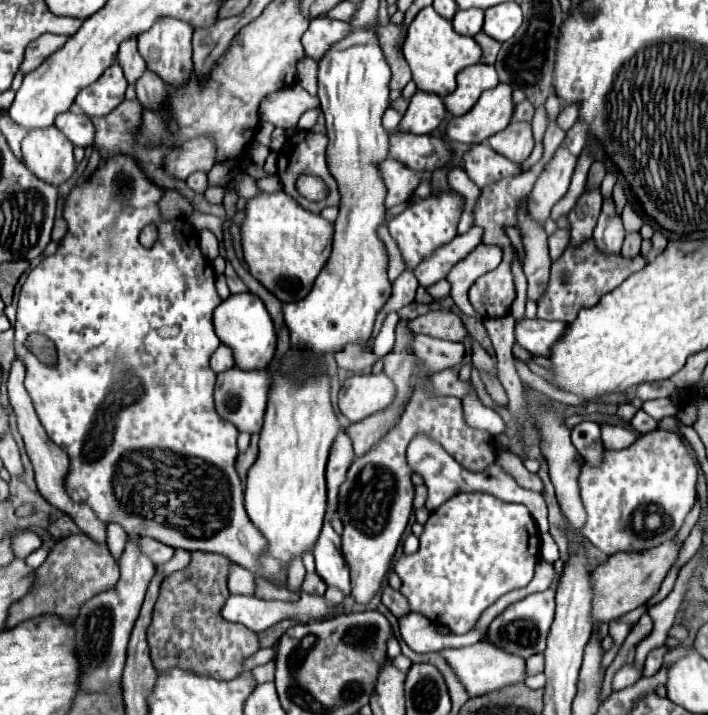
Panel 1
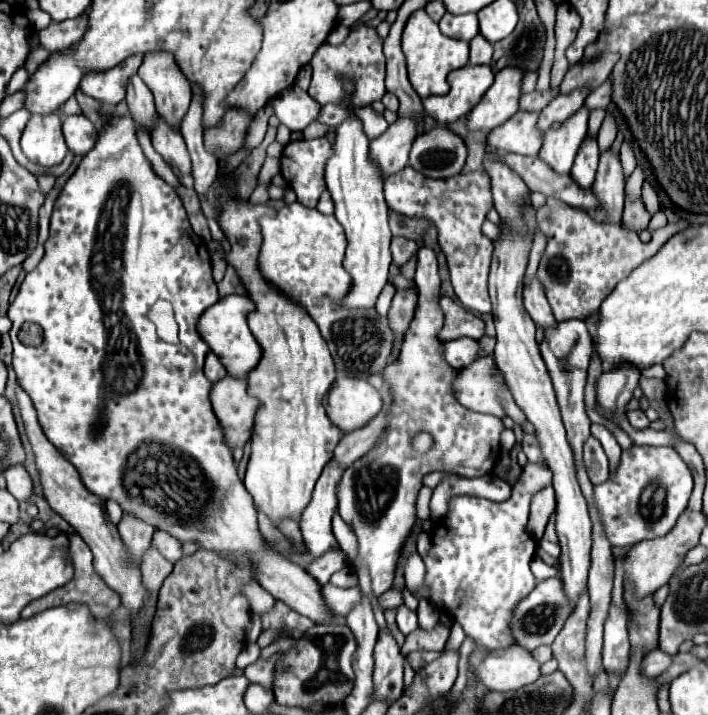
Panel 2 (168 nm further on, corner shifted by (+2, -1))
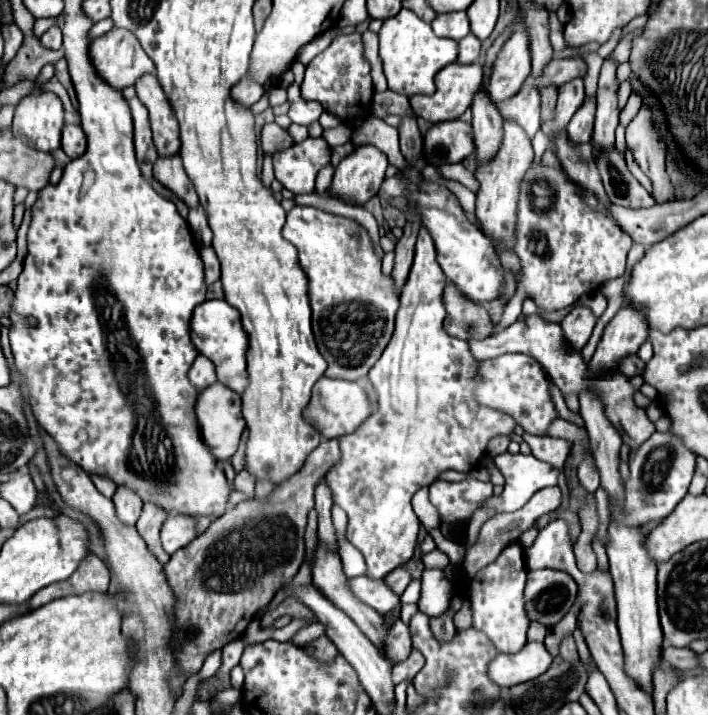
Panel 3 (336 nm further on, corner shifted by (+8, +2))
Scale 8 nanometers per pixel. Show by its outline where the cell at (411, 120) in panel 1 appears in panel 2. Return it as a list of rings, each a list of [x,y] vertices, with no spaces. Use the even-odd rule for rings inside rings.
[[[398,117],[386,133],[372,141],[372,157],[380,163],[382,175],[392,175],[408,165],[412,141],[418,135],[418,123],[412,117]]]

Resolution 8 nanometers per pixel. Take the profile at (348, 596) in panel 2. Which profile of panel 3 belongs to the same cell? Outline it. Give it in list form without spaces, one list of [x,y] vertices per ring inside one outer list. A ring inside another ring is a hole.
[[[358,576],[350,580],[352,592],[368,606],[372,606],[378,614],[388,614],[392,608],[400,604],[400,596],[390,590],[384,580],[370,580],[368,576]]]

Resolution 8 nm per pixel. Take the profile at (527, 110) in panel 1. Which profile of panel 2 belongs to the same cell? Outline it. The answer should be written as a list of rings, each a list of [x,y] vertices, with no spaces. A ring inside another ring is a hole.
[[[532,91],[532,93],[526,93],[520,97],[520,109],[522,111],[530,111],[530,113],[540,113],[552,99],[554,99],[554,91],[546,91],[546,93],[538,93],[538,91]]]

